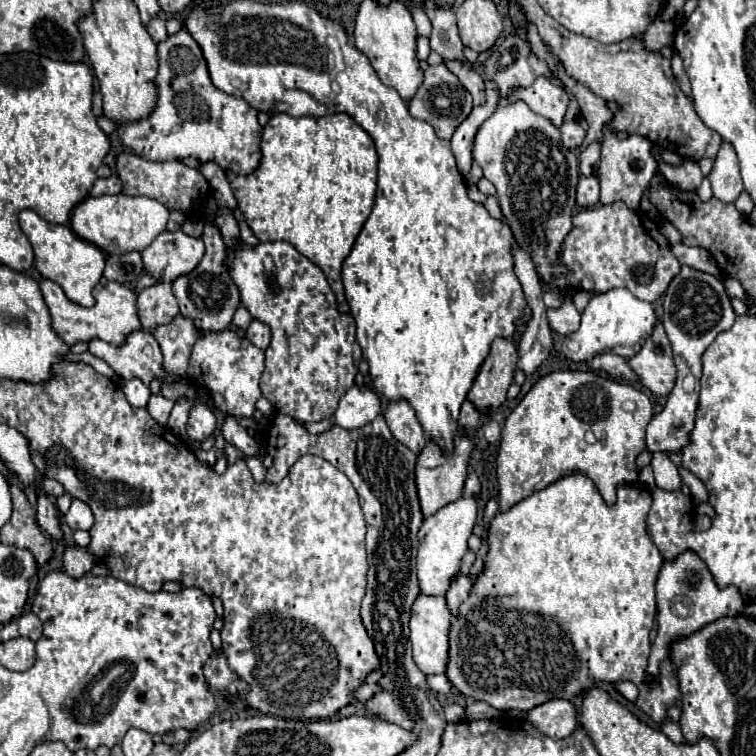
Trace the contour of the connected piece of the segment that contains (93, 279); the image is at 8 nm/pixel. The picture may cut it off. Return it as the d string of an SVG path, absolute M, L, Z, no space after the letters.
M23 210L19 214L19 224L33 246L35 268L41 272L41 276L57 282L71 302L81 306L93 306L95 300L91 296L91 290L103 276L105 268L103 252L95 244L81 240L67 224L51 224L41 216L37 216L33 210Z

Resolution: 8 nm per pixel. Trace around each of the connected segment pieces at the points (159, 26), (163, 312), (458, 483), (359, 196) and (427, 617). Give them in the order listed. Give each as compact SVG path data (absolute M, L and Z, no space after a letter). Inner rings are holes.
M153 18L151 22L149 22L149 26L147 26L147 30L149 30L149 34L151 34L151 38L155 40L155 44L159 44L159 42L163 42L169 34L167 34L167 30L165 30L165 22L161 20L161 18Z
M157 282L145 288L137 296L137 314L145 330L155 330L161 324L169 324L179 314L179 306L171 292L171 284Z
M461 436L455 440L455 452L453 456L447 456L439 450L439 446L435 446L435 442L429 442L421 454L417 456L417 468L415 468L415 484L417 484L417 496L421 502L421 512L425 518L429 518L431 514L435 514L437 510L441 510L443 506L455 502L461 498L463 494L463 482L467 478L467 460L471 456L473 450L473 438Z
M345 112L325 114L321 118L295 118L289 114L273 114L267 126L263 128L259 166L245 176L225 170L239 210L243 212L245 222L249 224L253 234L261 242L287 240L303 256L315 262L325 272L327 282L337 296L341 312L349 312L341 282L341 264L351 252L357 234L361 232L365 220L371 214L377 190L377 162L379 156L373 138Z
M419 594L411 608L411 644L413 644L413 660L425 676L443 674L447 668L447 652L449 652L449 624L451 614L447 610L445 598L427 598Z

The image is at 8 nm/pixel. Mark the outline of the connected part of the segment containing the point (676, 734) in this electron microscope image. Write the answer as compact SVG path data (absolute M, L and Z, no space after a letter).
M665 718L665 720L661 722L661 730L669 739L677 744L683 744L686 742L679 724L673 722L671 718Z

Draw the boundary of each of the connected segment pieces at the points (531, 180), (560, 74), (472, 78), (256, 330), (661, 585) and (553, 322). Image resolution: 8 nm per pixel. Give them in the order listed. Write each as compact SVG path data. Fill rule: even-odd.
M523 100L501 104L493 116L489 116L479 134L475 136L473 160L479 162L487 180L497 188L497 200L503 212L503 220L509 224L517 244L531 256L535 270L543 282L553 282L557 276L567 274L567 266L561 262L563 240L573 230L571 218L575 214L575 190L579 182L579 158L575 152L561 144L559 128L551 120L535 114ZM509 144L511 144L511 176L509 176Z
M559 64L557 68L557 78L561 80L561 84L577 98L579 102L579 110L581 110L581 116L587 120L589 124L589 130L587 130L587 136L583 140L583 144L579 146L579 150L585 150L591 142L603 142L603 128L611 122L613 114L611 110L607 110L607 104L603 98L591 94L591 90L587 90L583 84L575 82L571 76L567 76L567 72L563 70L563 66Z
M445 62L445 66L463 82L463 86L471 92L473 96L473 104L481 106L485 104L485 84L483 78L477 70L467 68L467 66L459 66L459 62Z
M253 320L251 326L247 328L245 336L247 336L255 346L259 346L261 350L265 350L265 348L269 346L269 340L271 340L271 330L269 330L267 324L263 324L263 322L259 322L259 320Z
M685 550L673 560L663 562L657 574L655 592L657 592L657 638L651 646L649 656L647 668L649 682L659 676L659 664L669 658L669 644L675 638L689 636L713 620L719 620L723 616L739 616L745 610L745 600L741 598L739 588L733 584L725 588L717 586L707 564L693 550Z
M565 300L561 304L561 308L557 310L547 310L547 318L549 318L549 326L551 330L555 330L561 336L573 334L579 326L575 326L575 306L571 300Z

